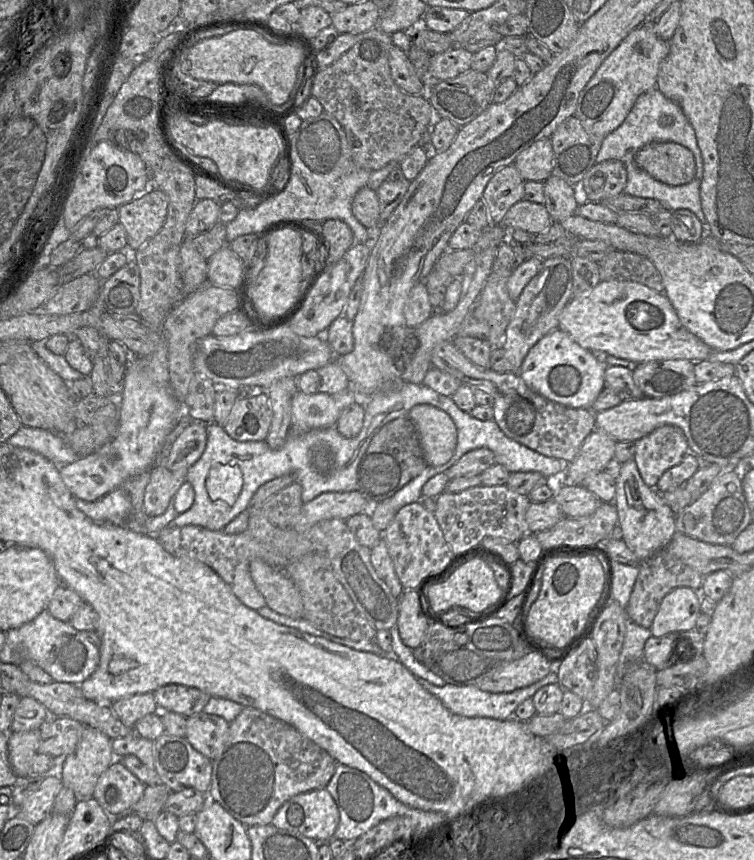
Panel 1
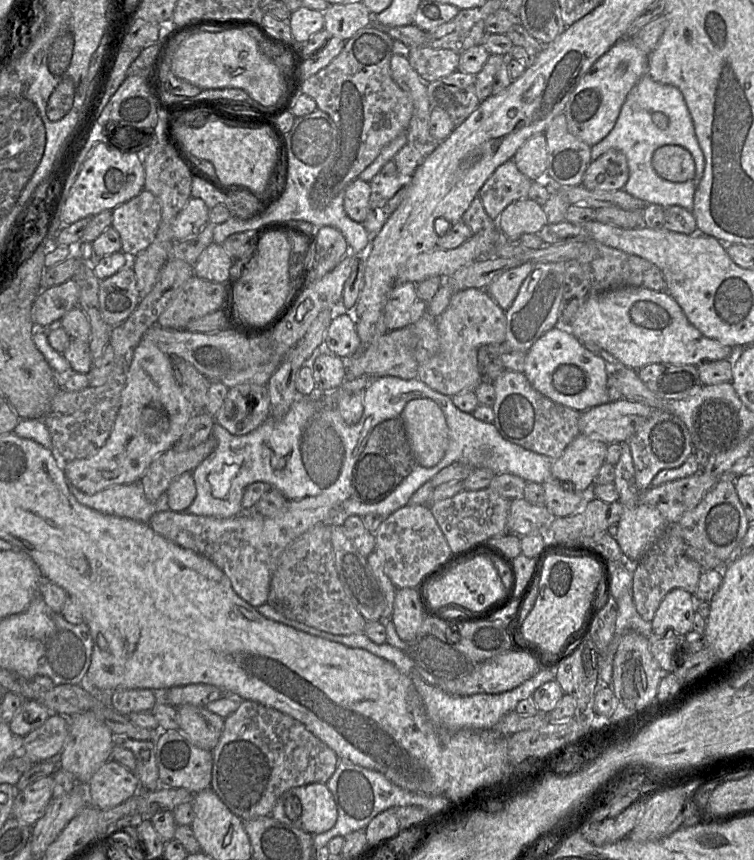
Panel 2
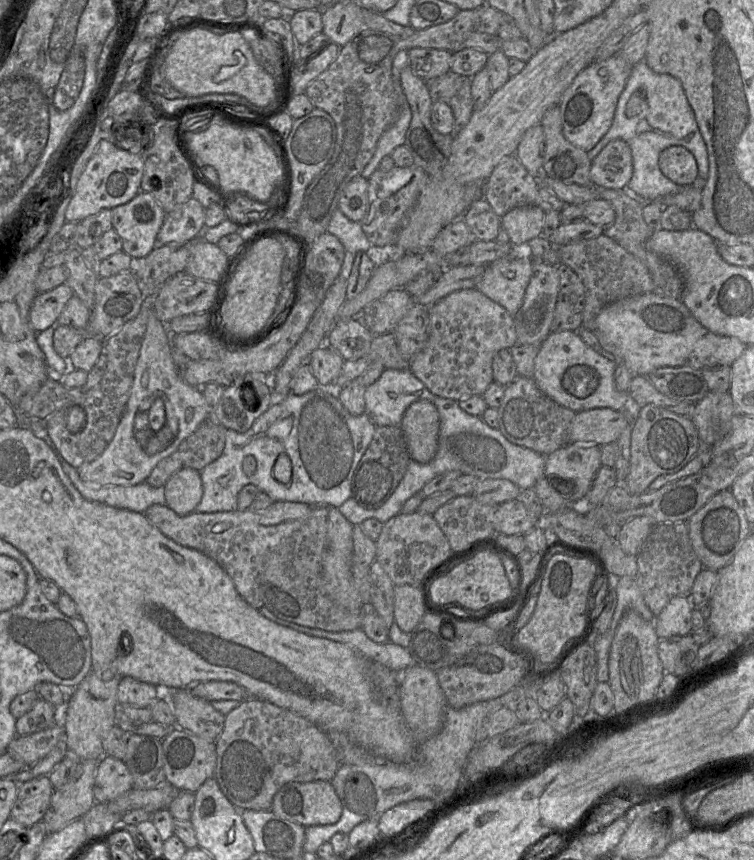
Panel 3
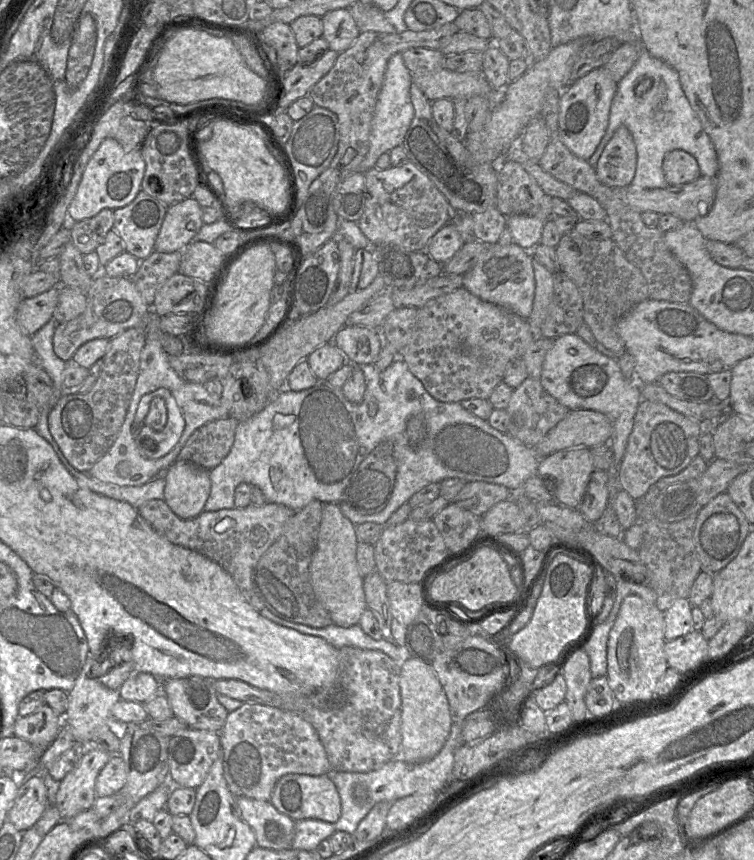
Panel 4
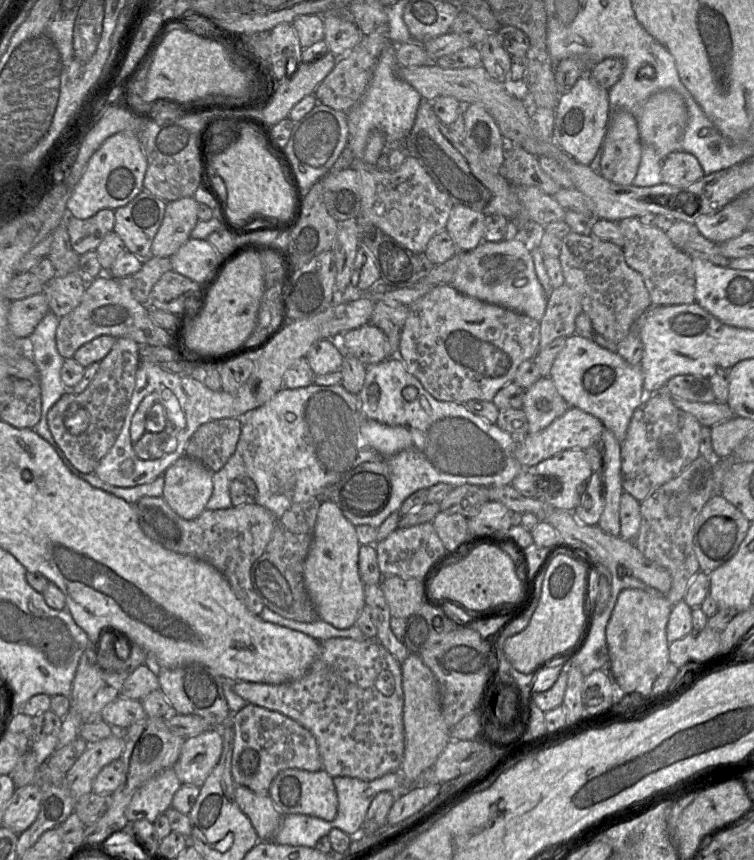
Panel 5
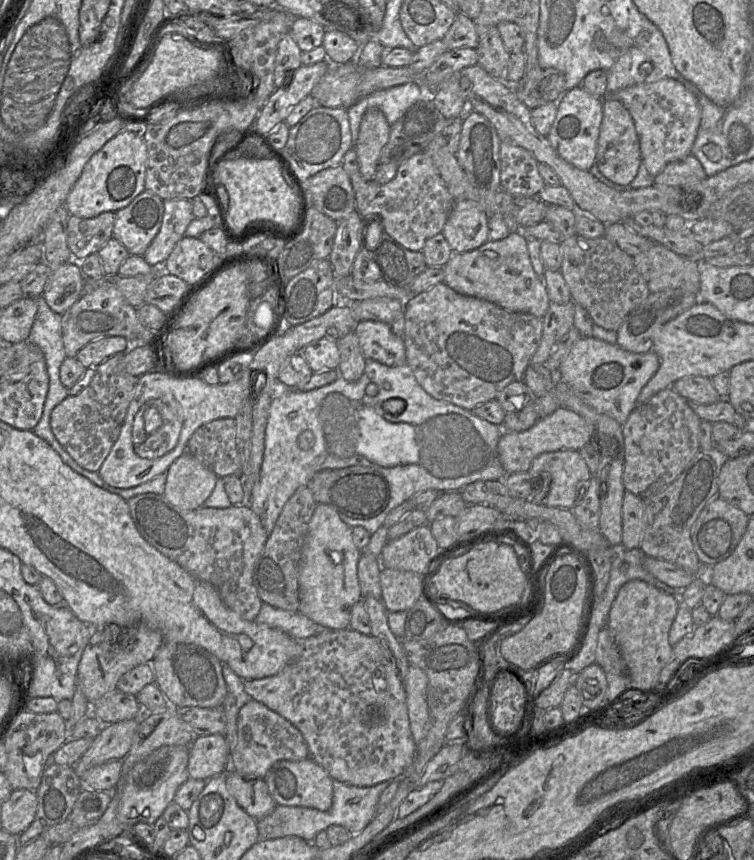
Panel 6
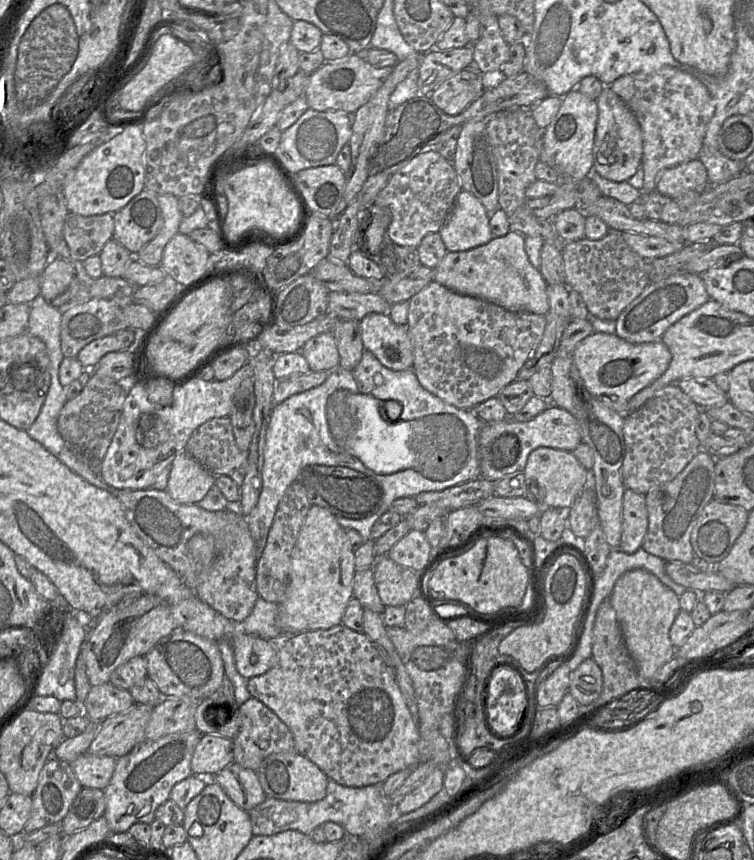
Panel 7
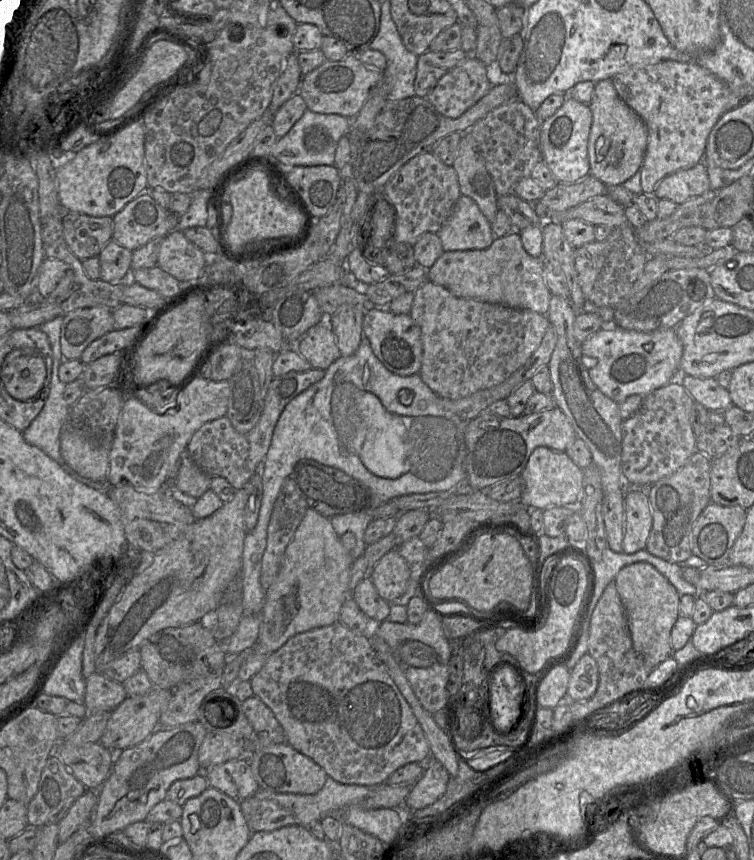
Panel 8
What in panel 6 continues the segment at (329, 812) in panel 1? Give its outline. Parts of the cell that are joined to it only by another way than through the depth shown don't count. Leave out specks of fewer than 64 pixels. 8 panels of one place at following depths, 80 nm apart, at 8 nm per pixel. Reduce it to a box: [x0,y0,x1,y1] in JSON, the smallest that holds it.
[263,757,333,811]

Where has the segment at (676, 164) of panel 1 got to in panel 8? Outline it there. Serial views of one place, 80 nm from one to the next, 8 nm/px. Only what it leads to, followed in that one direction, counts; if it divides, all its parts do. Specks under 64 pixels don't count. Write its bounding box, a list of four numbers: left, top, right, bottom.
[654,163,710,205]

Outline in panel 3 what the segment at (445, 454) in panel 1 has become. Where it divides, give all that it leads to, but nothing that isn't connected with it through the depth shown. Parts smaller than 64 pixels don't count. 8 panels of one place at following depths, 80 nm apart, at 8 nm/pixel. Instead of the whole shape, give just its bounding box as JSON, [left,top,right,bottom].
[401,400,440,463]

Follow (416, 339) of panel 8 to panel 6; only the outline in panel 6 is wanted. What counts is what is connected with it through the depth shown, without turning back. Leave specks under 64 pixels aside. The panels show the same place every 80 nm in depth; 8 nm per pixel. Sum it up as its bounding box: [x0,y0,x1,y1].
[353,321,407,367]

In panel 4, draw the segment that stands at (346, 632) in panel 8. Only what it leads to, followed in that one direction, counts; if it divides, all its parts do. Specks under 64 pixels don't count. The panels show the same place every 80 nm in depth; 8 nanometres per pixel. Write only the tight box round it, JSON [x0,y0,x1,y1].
[213,649,402,772]

